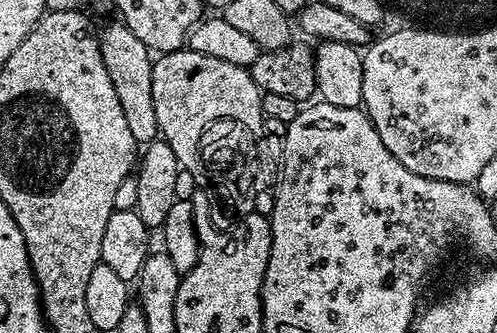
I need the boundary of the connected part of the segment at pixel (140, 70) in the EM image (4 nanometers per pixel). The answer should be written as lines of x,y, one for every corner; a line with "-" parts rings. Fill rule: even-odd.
115,23
105,33
99,34
100,50
106,63
106,71
110,75
110,83
114,83
114,91
118,91
118,103
122,103
122,115
126,115
126,124
130,126
130,135
138,143
149,143
157,140
158,115
154,115
154,79
152,78
153,54
122,23

